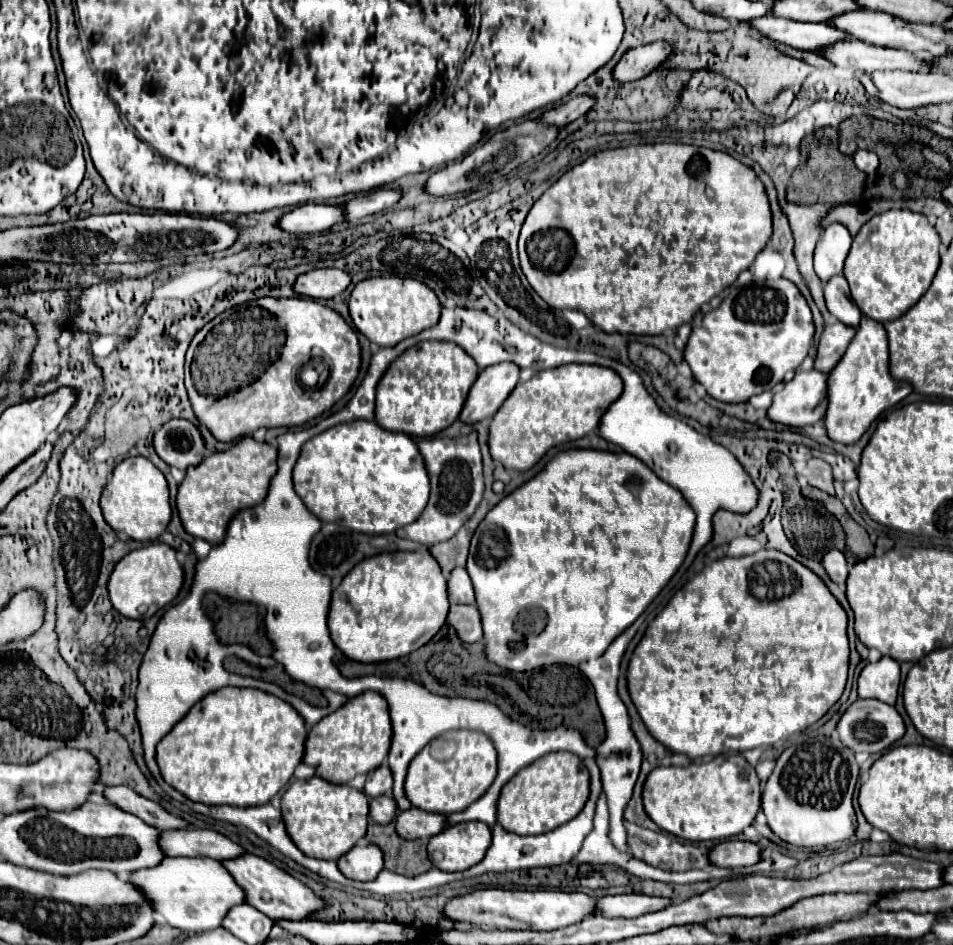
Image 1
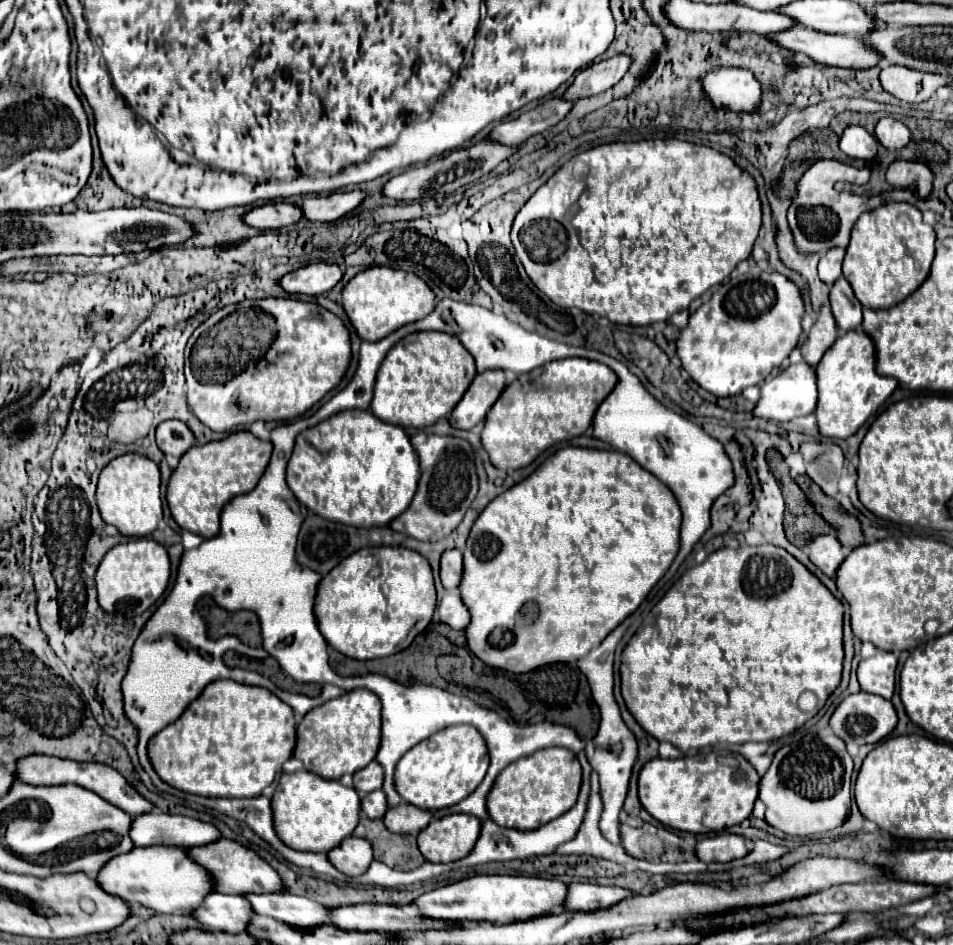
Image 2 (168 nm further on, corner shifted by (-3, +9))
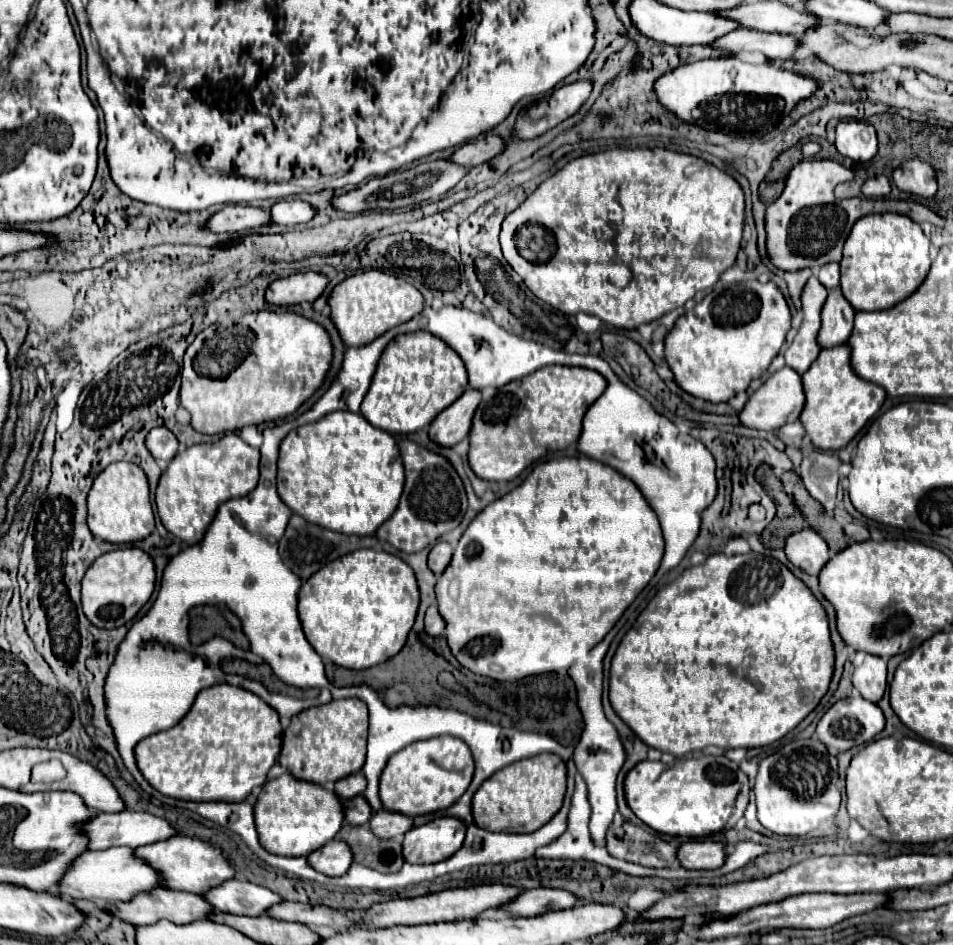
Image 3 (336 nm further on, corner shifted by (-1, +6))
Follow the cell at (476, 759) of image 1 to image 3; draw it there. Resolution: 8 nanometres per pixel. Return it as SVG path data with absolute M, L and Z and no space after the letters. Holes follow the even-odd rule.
M437 736L413 742L393 754L381 774L379 796L387 810L407 814L411 818L431 814L453 806L469 788L475 772L475 762L469 746L455 736Z

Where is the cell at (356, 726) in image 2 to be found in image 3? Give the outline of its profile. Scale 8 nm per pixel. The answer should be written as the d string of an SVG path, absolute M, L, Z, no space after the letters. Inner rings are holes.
M359 698L331 700L329 704L303 710L291 720L289 728L285 728L279 764L289 768L295 778L327 786L327 782L337 782L363 768L367 754L367 730L369 710Z

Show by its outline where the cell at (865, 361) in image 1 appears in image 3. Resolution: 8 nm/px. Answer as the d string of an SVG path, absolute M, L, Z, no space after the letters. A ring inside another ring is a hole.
M847 344L821 350L811 368L803 374L805 388L805 408L801 412L801 422L811 438L811 442L821 450L839 450L847 446L855 434L879 412L885 390L869 380L855 374L851 366L851 348Z

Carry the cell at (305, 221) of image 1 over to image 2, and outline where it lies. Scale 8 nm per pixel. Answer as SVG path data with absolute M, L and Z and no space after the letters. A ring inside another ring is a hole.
M277 201L251 209L249 213L243 215L243 221L255 229L279 229L297 223L301 217L303 215L297 205L287 201Z

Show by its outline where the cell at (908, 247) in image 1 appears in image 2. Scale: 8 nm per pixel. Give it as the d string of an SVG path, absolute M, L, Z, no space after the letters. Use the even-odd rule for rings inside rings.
M885 203L883 207L865 211L853 225L842 274L863 307L889 309L927 279L933 255L935 231L921 219L921 211L909 203Z

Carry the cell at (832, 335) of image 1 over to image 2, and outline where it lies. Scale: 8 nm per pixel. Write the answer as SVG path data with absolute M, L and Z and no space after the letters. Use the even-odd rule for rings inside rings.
M823 303L815 325L811 327L809 335L801 343L801 353L803 353L805 361L811 367L815 367L819 363L819 359L825 355L825 351L835 343L837 337L839 337L839 329L835 327L835 319L831 315L831 309L827 303Z

